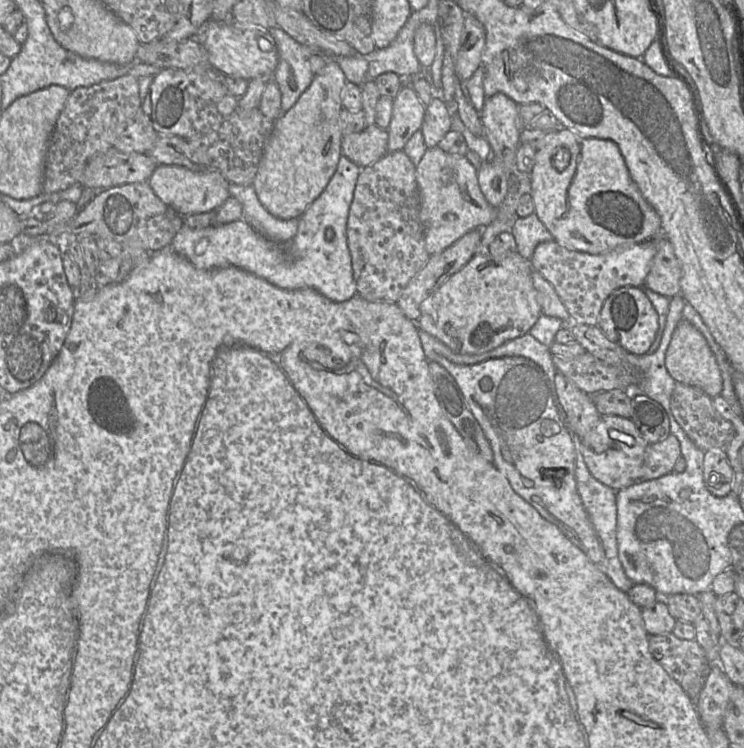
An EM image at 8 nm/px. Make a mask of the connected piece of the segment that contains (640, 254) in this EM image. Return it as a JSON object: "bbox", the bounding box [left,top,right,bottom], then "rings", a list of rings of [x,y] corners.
{"bbox":[530,240,656,326],"rings":[[[552,240],[538,244],[530,262],[553,285],[572,322],[597,326],[602,306],[614,290],[624,286],[644,287],[656,252],[655,240],[603,254],[569,250]]]}

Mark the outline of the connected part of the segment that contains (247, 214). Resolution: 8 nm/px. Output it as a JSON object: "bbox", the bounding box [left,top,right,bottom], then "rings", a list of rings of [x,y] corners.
{"bbox":[229,183,299,241],"rings":[[[231,183],[229,194],[241,203],[242,219],[263,236],[274,241],[288,241],[297,233],[299,218],[281,219],[272,215],[260,202],[253,185]]]}

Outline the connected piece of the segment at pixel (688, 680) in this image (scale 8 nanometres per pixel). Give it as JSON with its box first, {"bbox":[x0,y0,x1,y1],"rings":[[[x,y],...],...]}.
{"bbox":[649,632,712,701],"rings":[[[672,632],[649,635],[649,650],[655,660],[695,701],[712,666],[698,642],[695,639],[680,639]]]}

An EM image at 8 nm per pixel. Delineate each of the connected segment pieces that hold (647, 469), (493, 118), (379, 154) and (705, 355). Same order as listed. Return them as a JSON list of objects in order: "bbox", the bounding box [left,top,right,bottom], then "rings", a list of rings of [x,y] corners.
[{"bbox":[638,434,680,481],"rings":[[[672,434],[656,443],[648,444],[638,481],[656,479],[672,472],[680,456],[679,440]]]},{"bbox":[478,93,522,208],"rings":[[[496,93],[490,97],[486,97],[484,106],[480,112],[484,136],[492,148],[493,158],[490,161],[483,161],[478,168],[478,183],[488,203],[495,208],[499,208],[503,203],[513,175],[518,173],[515,159],[516,152],[521,144],[520,133],[522,130],[519,122],[518,108],[519,105],[507,95]]]},{"bbox":[342,124,388,168],"rings":[[[376,124],[358,133],[343,135],[342,154],[361,168],[378,161],[388,152],[388,131]]]},{"bbox":[665,318,723,398],"rings":[[[682,318],[677,324],[666,351],[665,366],[675,381],[697,387],[711,398],[721,395],[723,379],[715,354],[705,336],[688,320]]]}]

